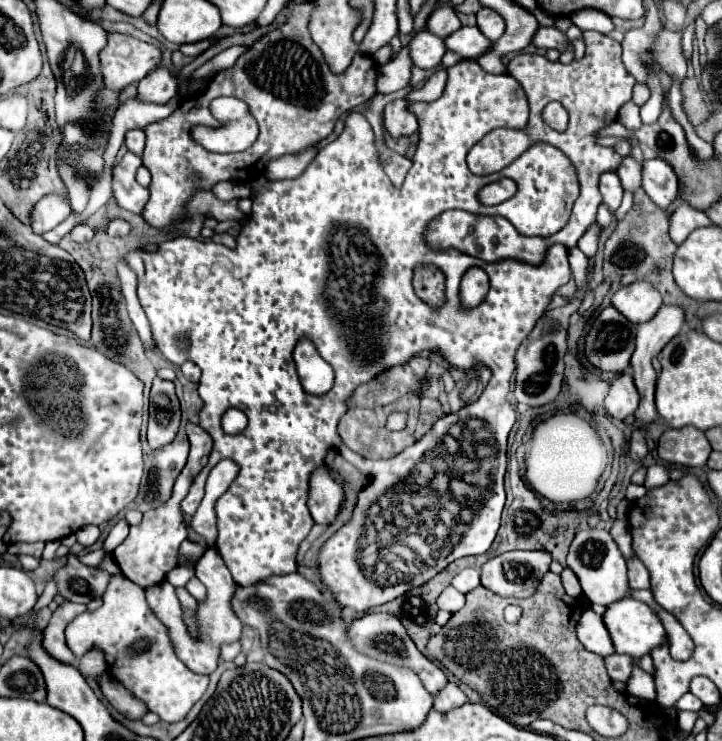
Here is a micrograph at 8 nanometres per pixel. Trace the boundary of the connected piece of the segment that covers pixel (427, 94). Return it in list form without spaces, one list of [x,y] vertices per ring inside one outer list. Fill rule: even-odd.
[[[438,68],[428,80],[426,84],[419,89],[412,89],[406,96],[409,101],[430,102],[428,98],[438,98],[443,94],[447,81],[447,71],[445,68]]]

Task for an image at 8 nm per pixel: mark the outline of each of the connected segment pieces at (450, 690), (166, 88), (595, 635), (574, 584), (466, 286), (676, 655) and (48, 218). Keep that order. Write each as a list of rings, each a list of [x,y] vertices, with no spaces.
[[[448,684],[448,688],[444,688],[444,692],[440,692],[440,696],[434,698],[434,710],[444,714],[444,712],[464,706],[466,702],[468,702],[466,694],[456,684]]]
[[[156,68],[144,80],[138,82],[138,100],[148,104],[166,104],[170,98],[178,94],[176,76],[166,68]]]
[[[586,608],[576,624],[576,636],[580,644],[600,656],[608,656],[614,652],[612,640],[608,636],[608,630],[604,628],[604,622],[598,614],[594,614],[590,608]]]
[[[564,568],[560,576],[562,576],[562,586],[564,586],[566,594],[568,594],[568,596],[572,596],[572,598],[578,598],[578,596],[582,594],[582,588],[580,588],[580,584],[578,584],[578,580],[576,580],[574,572],[572,572],[570,568]]]
[[[470,268],[460,284],[460,304],[464,310],[476,308],[480,302],[484,302],[488,294],[490,282],[488,274],[482,272],[482,268]]]
[[[639,590],[639,594],[631,594],[635,599],[645,602],[658,615],[660,622],[664,624],[668,638],[670,638],[670,654],[674,660],[688,660],[694,650],[694,642],[688,634],[684,634],[684,628],[674,620],[672,614],[661,608],[653,598],[650,590]]]
[[[52,192],[46,194],[42,200],[36,202],[36,206],[30,212],[30,226],[36,234],[44,234],[52,228],[56,228],[60,222],[64,222],[70,216],[70,204],[68,198]]]

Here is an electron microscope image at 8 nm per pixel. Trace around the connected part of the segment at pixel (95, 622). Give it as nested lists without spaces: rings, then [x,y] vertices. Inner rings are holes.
[[[116,574],[104,592],[104,604],[94,612],[82,612],[66,626],[66,644],[76,658],[90,650],[104,652],[108,674],[142,700],[162,722],[180,722],[208,688],[208,676],[188,670],[176,656],[168,628],[140,598],[140,586],[124,574]]]

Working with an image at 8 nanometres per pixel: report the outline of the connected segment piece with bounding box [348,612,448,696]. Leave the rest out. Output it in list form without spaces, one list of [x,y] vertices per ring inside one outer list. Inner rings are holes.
[[[376,612],[376,614],[366,614],[358,620],[354,620],[348,628],[348,636],[354,644],[354,648],[358,652],[364,652],[366,656],[374,658],[374,660],[380,660],[380,662],[386,662],[386,664],[392,664],[392,666],[400,666],[400,668],[410,668],[418,674],[420,682],[424,684],[424,688],[436,696],[446,684],[448,684],[448,678],[446,674],[434,666],[426,656],[422,656],[416,646],[412,644],[412,640],[406,636],[404,632],[404,626],[400,624],[400,620],[392,614],[382,614],[382,612]]]

